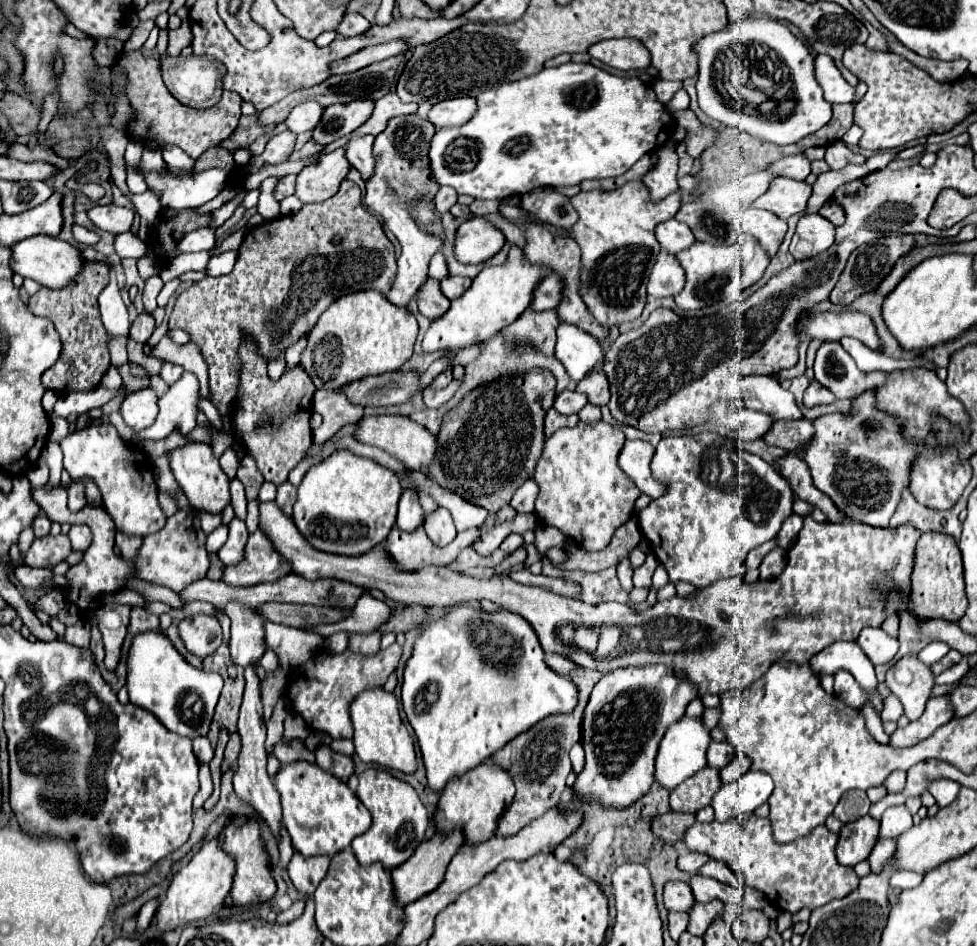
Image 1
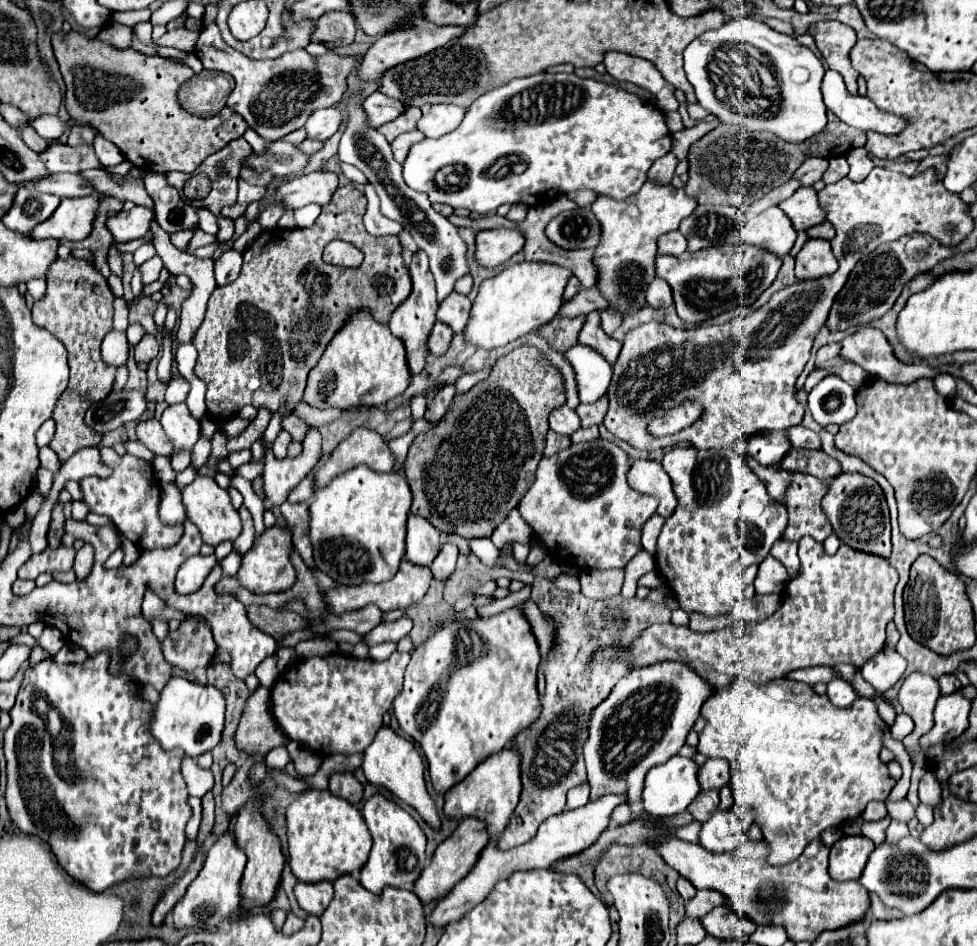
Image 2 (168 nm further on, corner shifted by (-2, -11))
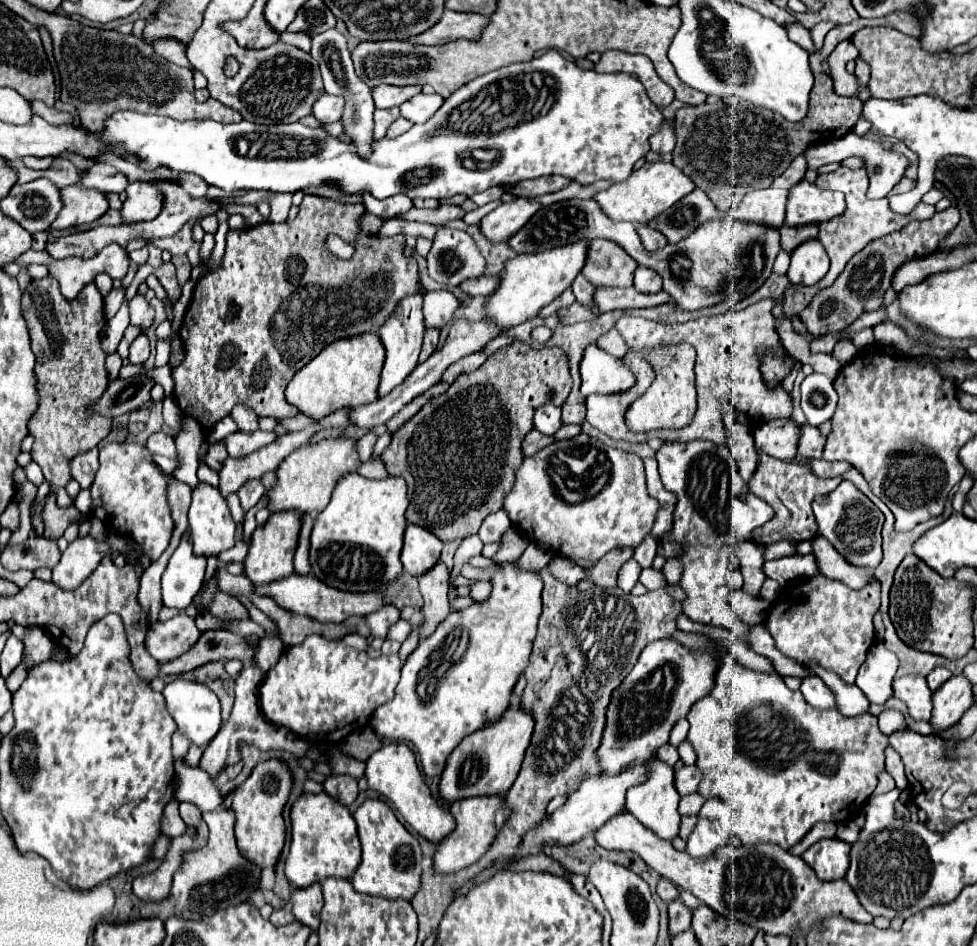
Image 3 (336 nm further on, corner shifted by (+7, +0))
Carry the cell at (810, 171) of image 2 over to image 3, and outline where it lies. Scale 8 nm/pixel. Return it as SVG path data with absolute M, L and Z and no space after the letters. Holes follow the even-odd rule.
M846 133L844 137L836 139L836 141L830 141L828 145L818 145L818 147L808 147L804 151L806 155L806 161L808 161L808 167L810 169L818 169L826 163L842 163L844 159L848 157L858 157L862 159L864 167L866 167L866 173L868 173L868 179L870 179L870 187L868 187L868 195L870 199L878 199L878 197L886 197L894 185L900 183L900 179L904 177L904 171L906 167L910 165L910 161L902 155L902 153L896 153L894 149L886 149L880 141L874 141L874 139L868 139L868 137L860 137L856 133Z

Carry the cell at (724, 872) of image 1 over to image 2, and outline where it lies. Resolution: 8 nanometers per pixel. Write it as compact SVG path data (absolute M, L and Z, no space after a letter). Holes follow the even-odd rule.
M709 888L697 890L697 894L687 902L687 914L701 918L707 912L711 912L715 906L723 906L723 904L727 904L727 898L721 892Z

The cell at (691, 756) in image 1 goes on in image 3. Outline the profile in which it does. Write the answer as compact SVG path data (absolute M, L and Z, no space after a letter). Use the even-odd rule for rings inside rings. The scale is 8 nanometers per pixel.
M654 759L650 763L650 777L648 777L648 781L638 785L638 787L634 787L634 789L630 789L626 793L626 811L632 813L646 829L656 833L660 839L672 841L674 837L678 837L678 829L680 829L678 801L680 801L680 795L674 789L674 769L668 767L660 759Z

